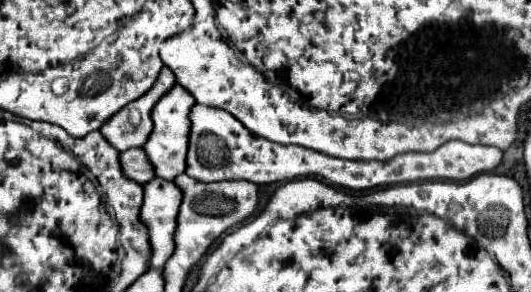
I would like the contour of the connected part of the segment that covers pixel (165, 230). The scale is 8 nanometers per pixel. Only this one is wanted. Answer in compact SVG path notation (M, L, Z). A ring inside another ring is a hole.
M154 178L144 184L144 204L140 210L142 222L148 226L152 258L150 268L162 268L174 250L176 214L182 202L182 192L174 182Z

